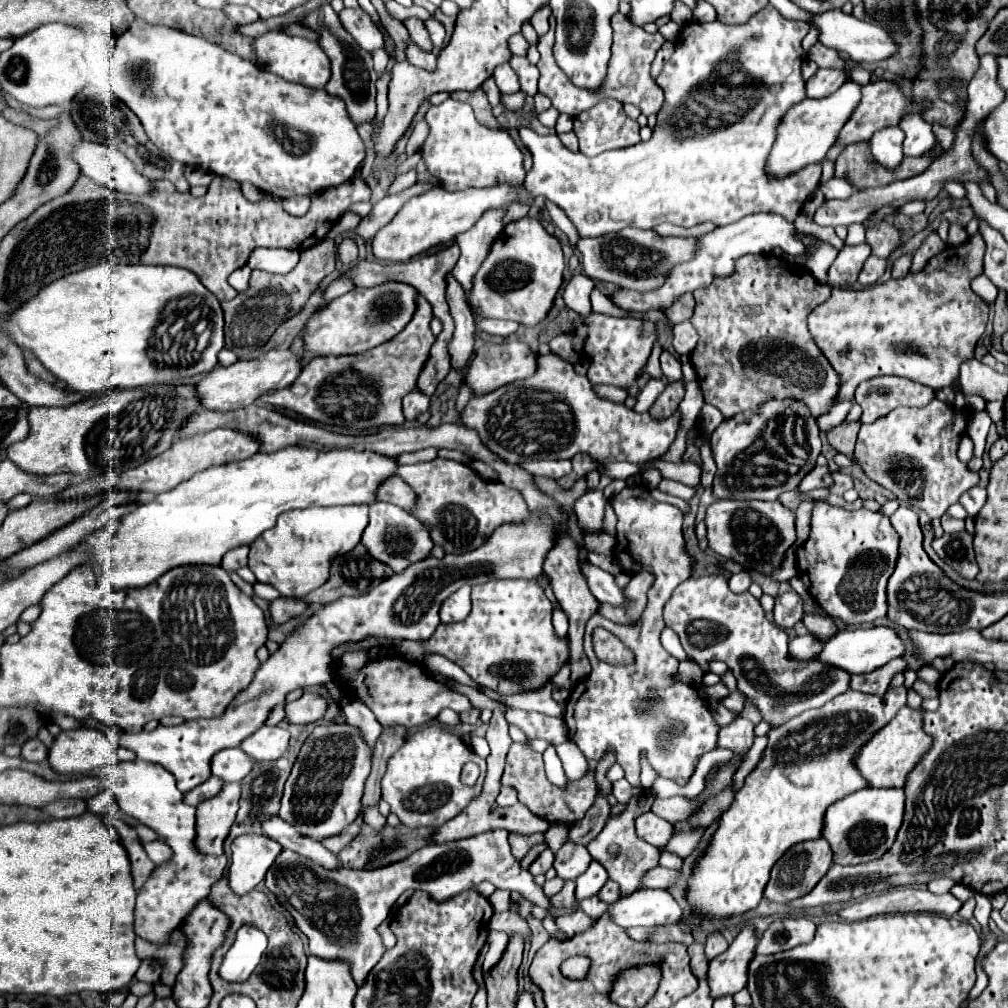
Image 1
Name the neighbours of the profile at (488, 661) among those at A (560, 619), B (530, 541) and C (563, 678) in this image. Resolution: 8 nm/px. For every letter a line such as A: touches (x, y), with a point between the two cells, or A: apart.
A: touches (553, 628)
B: touches (503, 578)
C: touches (557, 669)

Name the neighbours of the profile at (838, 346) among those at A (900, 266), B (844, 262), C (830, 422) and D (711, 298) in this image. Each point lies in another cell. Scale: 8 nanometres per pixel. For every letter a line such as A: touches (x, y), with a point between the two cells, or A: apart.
A: touches (901, 277)
B: touches (840, 286)
C: touches (843, 401)
D: touches (821, 349)

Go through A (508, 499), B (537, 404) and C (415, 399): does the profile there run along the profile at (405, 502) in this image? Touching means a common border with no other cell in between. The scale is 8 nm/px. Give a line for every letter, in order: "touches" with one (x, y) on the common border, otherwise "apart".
A: touches (411, 488)
B: apart
C: apart

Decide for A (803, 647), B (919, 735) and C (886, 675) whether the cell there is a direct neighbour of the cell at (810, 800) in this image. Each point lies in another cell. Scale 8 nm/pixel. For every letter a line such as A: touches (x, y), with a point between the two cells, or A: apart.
A: apart
B: touches (867, 742)
C: touches (869, 693)

